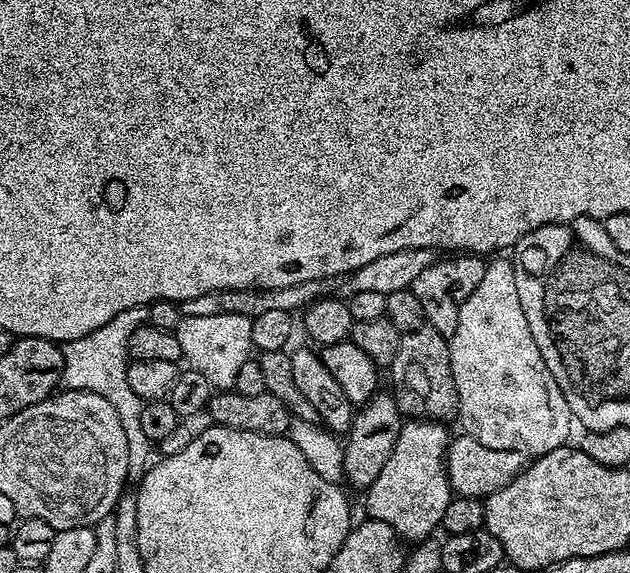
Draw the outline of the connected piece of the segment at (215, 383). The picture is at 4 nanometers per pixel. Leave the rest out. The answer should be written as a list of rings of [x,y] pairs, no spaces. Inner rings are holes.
[[[223,313],[222,315],[194,315],[181,316],[180,322],[174,330],[178,339],[181,358],[187,368],[198,371],[211,383],[213,390],[228,391],[235,386],[238,367],[250,359],[253,352],[250,339],[252,318],[243,317],[237,313]]]

